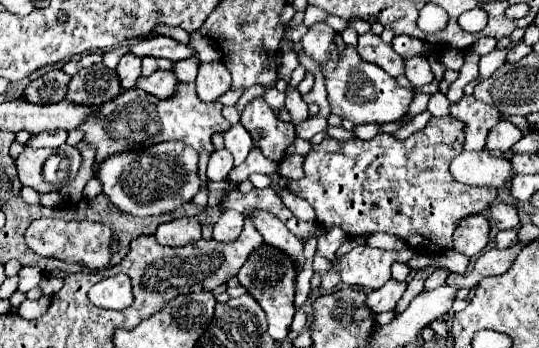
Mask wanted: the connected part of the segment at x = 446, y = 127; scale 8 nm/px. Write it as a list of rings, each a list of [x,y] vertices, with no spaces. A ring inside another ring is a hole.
[[[448,115],[432,117],[422,131],[410,135],[404,141],[396,139],[392,133],[380,133],[370,141],[354,139],[342,143],[336,139],[324,139],[306,155],[304,179],[298,183],[290,183],[290,189],[314,207],[316,221],[326,229],[340,225],[350,237],[384,231],[404,239],[418,253],[442,253],[446,249],[452,249],[452,235],[464,217],[478,215],[496,201],[494,187],[464,185],[448,173],[452,157],[456,157],[462,147],[462,125],[458,121],[452,121],[452,117]]]

